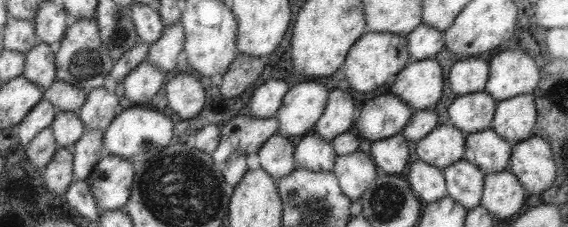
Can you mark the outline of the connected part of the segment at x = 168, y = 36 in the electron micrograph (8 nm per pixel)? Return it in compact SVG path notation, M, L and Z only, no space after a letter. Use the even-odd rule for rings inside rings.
M181 21L165 26L162 35L149 45L147 59L164 73L171 71L178 63L178 53L183 50L184 44L185 29Z

